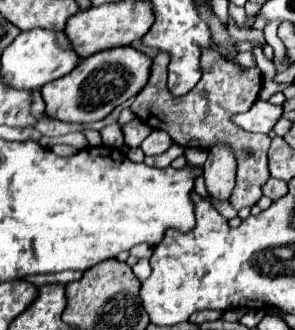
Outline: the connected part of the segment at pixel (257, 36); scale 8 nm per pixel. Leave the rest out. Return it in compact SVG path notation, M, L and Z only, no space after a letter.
M231 17L229 19L228 32L233 42L258 41L266 44L262 30L238 27Z

